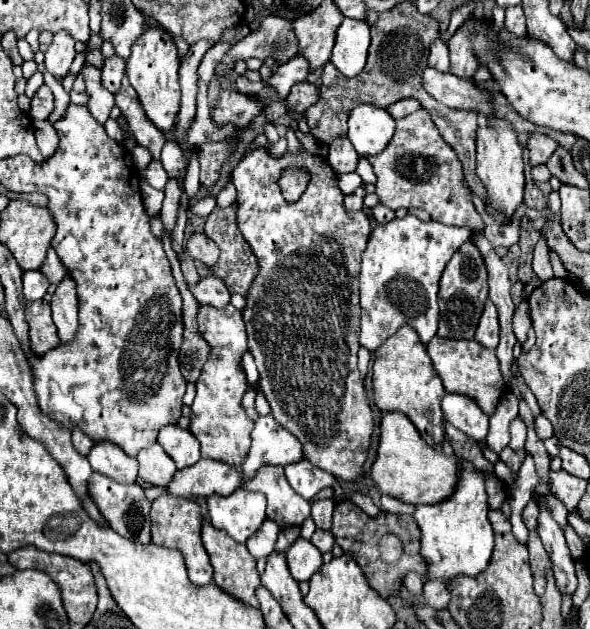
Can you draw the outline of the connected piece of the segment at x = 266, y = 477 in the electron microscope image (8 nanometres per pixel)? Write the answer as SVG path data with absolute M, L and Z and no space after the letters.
M262 466L252 478L242 480L242 488L252 492L262 492L268 500L268 518L280 528L288 524L302 524L310 516L310 502L294 494L292 486L286 482L282 466Z

